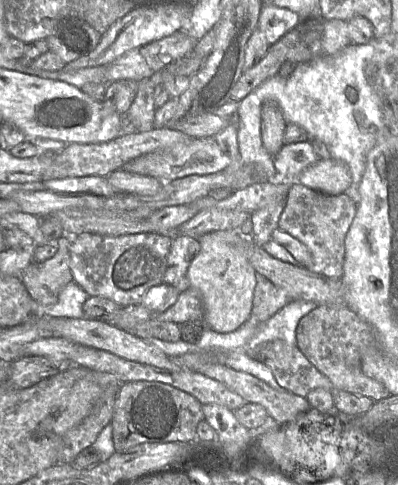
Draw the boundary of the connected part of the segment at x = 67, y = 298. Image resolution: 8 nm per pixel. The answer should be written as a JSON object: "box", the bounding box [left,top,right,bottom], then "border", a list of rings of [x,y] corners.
{"box":[35,281,88,318],"border":[[[72,281],[61,290],[56,303],[50,306],[40,306],[36,304],[35,316],[84,318],[83,304],[88,297],[88,294]]]}

